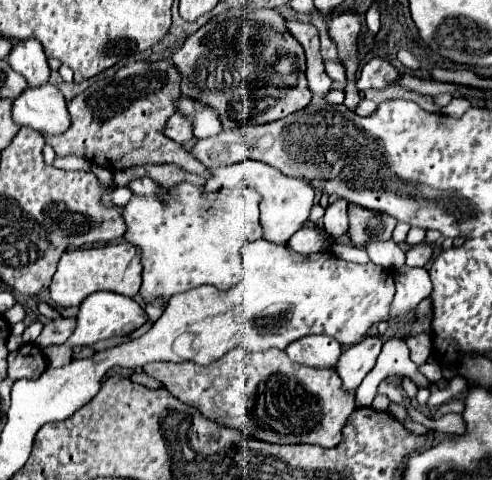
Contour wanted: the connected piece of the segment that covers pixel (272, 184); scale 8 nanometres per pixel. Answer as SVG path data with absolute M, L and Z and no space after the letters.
M242 161L238 165L228 165L224 169L210 171L210 179L206 181L204 189L216 191L220 188L248 187L262 195L260 201L260 223L262 223L262 239L278 245L286 245L290 235L294 231L300 231L306 227L310 209L314 203L314 189L304 179L292 179L286 177L280 171L274 171L274 167L268 167L260 161Z

